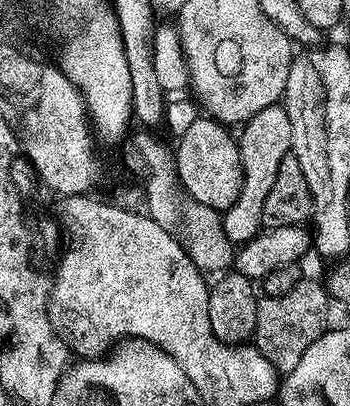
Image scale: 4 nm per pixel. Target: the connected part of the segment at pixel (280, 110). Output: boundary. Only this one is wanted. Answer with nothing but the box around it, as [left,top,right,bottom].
[221,104,292,247]

